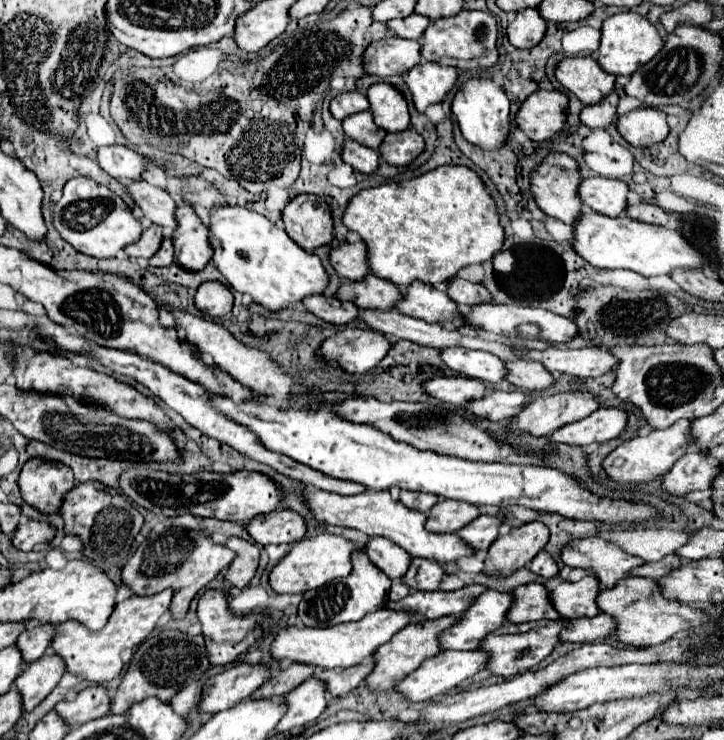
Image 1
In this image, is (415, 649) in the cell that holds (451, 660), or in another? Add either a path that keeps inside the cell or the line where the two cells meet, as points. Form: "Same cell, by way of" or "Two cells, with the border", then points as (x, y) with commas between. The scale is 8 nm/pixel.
Two cells, with the border (395, 687), (403, 678), (406, 678), (410, 673), (418, 669), (426, 659), (437, 657), (441, 652), (445, 652), (445, 650)

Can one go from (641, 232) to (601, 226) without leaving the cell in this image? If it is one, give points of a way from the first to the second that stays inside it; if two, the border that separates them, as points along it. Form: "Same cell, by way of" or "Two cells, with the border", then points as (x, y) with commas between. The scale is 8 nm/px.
Same cell, by way of (637, 233)

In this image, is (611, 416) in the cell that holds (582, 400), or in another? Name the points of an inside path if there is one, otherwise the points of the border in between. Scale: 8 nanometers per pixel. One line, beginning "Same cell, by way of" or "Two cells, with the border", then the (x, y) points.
Two cells, with the border (547, 438), (558, 429), (564, 427), (564, 425), (584, 419), (584, 417), (595, 413), (603, 406)

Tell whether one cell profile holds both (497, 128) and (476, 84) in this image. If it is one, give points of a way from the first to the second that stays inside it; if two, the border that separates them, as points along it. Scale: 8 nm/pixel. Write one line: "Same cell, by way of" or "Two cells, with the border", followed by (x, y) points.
Same cell, by way of (483, 107)

